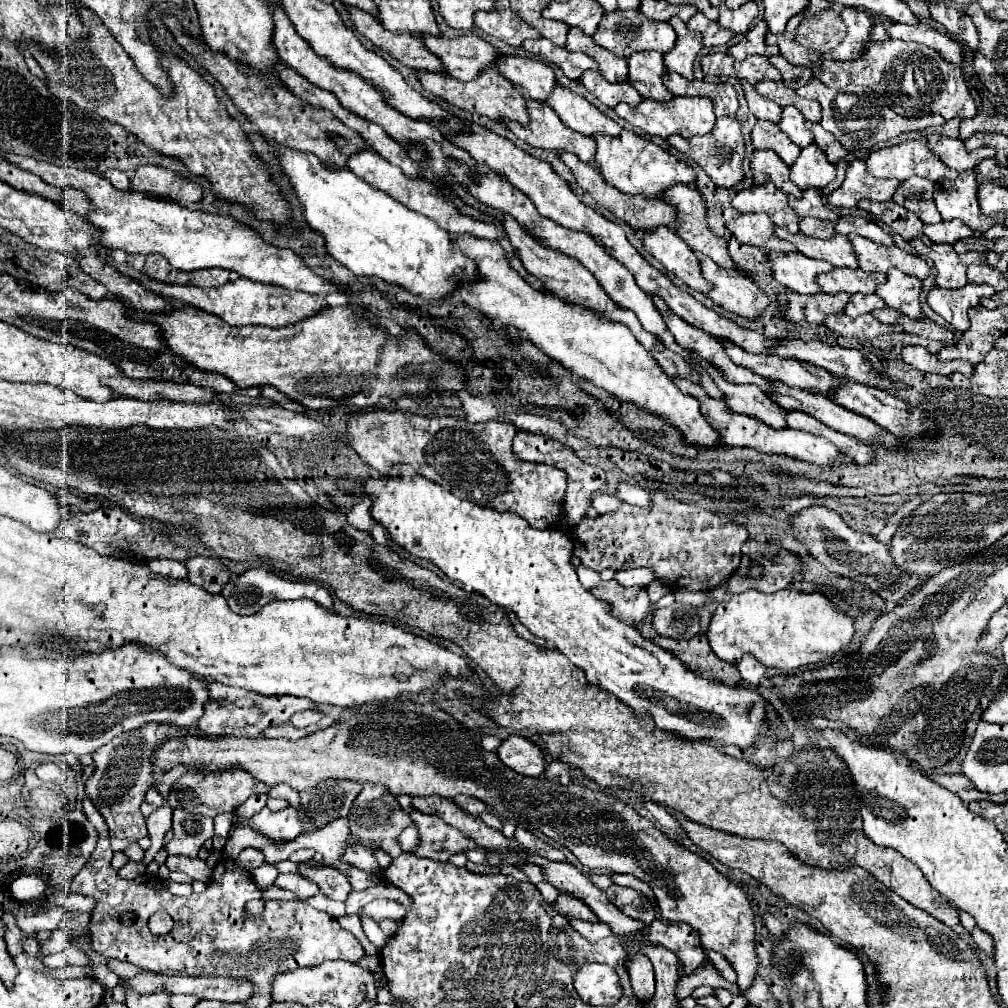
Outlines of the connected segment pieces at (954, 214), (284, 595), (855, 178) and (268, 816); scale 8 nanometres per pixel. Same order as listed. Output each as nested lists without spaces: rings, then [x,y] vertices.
[[[972,170],[960,172],[956,182],[954,180],[944,180],[936,184],[934,200],[938,206],[938,212],[942,214],[944,220],[964,220],[966,226],[974,230],[974,234],[986,234],[992,226],[1004,226],[1002,220],[1006,216],[982,216],[982,210],[978,206],[978,196],[976,196],[978,184],[976,184],[976,174]]]
[[[254,568],[244,572],[242,576],[238,576],[234,582],[228,582],[222,590],[222,596],[228,600],[228,606],[236,612],[236,614],[256,614],[264,604],[268,602],[276,602],[276,600],[298,600],[298,598],[310,598],[314,602],[318,602],[324,608],[332,608],[332,596],[326,588],[322,588],[320,584],[314,582],[290,582],[290,580],[270,580],[264,576],[262,568]]]
[[[854,160],[846,170],[844,184],[828,196],[828,202],[838,208],[856,208],[860,200],[890,200],[898,188],[898,180],[878,180],[866,172],[864,160]]]
[[[264,806],[252,818],[234,822],[230,828],[230,836],[234,832],[234,828],[240,828],[240,826],[250,826],[252,830],[267,836],[276,843],[293,840],[302,833],[298,810],[292,806],[288,806],[280,812],[272,812],[270,808]]]

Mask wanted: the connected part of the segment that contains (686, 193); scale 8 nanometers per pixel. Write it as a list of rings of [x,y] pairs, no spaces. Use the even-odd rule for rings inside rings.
[[[676,184],[674,188],[662,192],[662,200],[678,208],[678,222],[676,222],[678,236],[694,252],[698,252],[698,256],[706,256],[722,268],[740,270],[728,254],[728,242],[712,234],[712,230],[708,228],[706,200],[700,196],[696,188],[692,190],[686,184]]]

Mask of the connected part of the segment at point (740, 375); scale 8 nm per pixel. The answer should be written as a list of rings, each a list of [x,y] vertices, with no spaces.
[[[652,296],[652,300],[654,300],[656,310],[662,314],[668,330],[674,334],[676,342],[682,348],[688,348],[688,350],[696,352],[698,358],[702,358],[710,366],[718,368],[726,376],[726,380],[730,380],[732,384],[756,384],[758,388],[762,388],[766,392],[772,392],[772,386],[762,376],[758,376],[758,374],[754,374],[754,372],[750,372],[750,370],[746,370],[742,366],[736,366],[726,356],[724,346],[716,338],[712,338],[706,332],[702,332],[698,328],[692,328],[690,324],[682,322],[682,318],[674,316],[674,312],[670,312],[670,308],[666,308],[666,302],[662,302],[660,298]]]

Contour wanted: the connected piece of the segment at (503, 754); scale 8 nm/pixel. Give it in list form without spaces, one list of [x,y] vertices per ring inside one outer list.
[[[516,734],[508,736],[498,746],[498,758],[502,760],[502,764],[506,764],[508,768],[522,776],[540,776],[546,768],[542,750],[524,736]]]

